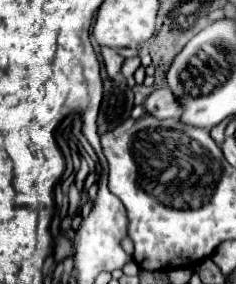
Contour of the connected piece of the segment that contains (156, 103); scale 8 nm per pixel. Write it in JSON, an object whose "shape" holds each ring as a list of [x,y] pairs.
{"shape":[[[169,88],[153,90],[145,98],[143,106],[155,118],[179,118],[181,116],[181,106],[179,106],[179,102],[175,100],[175,96]]]}

